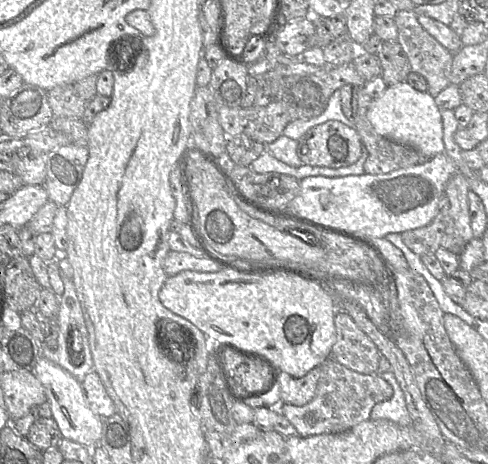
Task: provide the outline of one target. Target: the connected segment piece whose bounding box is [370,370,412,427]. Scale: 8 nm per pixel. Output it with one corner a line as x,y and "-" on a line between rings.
390,370
378,374
392,387
392,397
373,406
370,419
386,419
400,426
412,426
412,419
406,407
405,397
394,373

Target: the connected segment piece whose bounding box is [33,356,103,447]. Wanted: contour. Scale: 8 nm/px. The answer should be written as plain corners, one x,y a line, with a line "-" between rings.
44,356
38,360
33,372
45,389
46,398
52,411
52,418
56,421
62,437
87,447
98,445
102,434
103,418
94,413
89,407
82,383
70,372

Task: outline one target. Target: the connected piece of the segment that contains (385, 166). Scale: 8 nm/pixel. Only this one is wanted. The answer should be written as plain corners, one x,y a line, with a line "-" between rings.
364,87
359,88
354,125
368,153
364,163
365,174
387,174
423,162
424,157
416,149
388,140
374,130
366,116
372,100

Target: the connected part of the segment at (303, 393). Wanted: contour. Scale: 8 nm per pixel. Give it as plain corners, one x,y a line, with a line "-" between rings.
321,364
312,368
300,378
280,371
280,398
285,404
303,406
314,397
316,386
321,375

